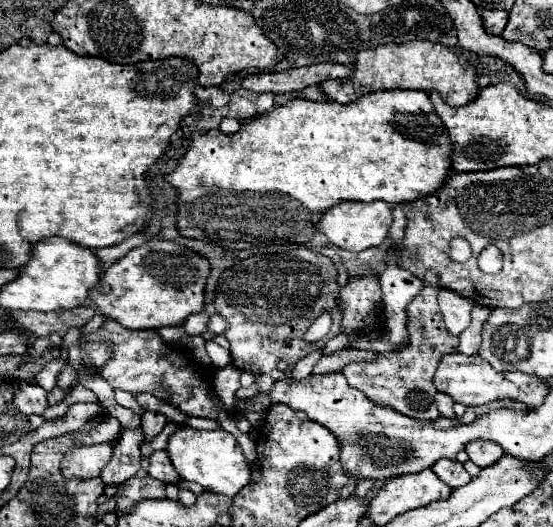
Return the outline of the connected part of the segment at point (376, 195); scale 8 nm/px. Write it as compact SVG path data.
M381 90L368 93L361 96L353 103L347 105L339 105L333 101L308 101L303 99L293 99L287 105L275 107L273 111L247 119L243 121L241 129L233 135L225 135L223 131L209 131L209 133L193 133L191 137L191 145L187 147L187 153L179 159L179 163L175 165L173 173L167 175L167 183L177 191L177 207L179 207L179 215L177 219L177 231L183 237L189 239L197 239L203 243L213 243L219 247L245 247L245 249L253 249L253 247L267 247L267 245L279 245L279 243L307 243L309 239L313 239L313 233L317 231L315 225L321 219L321 213L341 201L361 201L361 203L371 203L371 201L379 201L383 199L389 205L397 205L403 201L415 201L419 197L425 197L429 193L433 193L435 189L439 189L439 183L443 183L443 179L449 173L451 167L451 141L449 135L445 131L445 127L441 127L441 119L435 115L435 109L431 105L428 94L420 90Z

